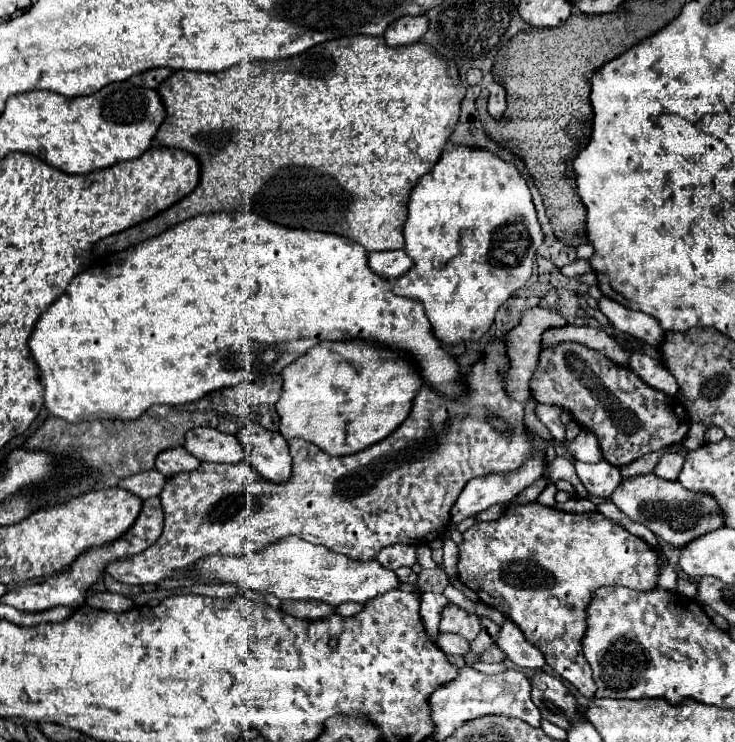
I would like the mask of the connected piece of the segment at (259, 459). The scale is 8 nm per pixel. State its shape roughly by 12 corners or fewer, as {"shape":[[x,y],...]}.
{"shape":[[258,423],[236,435],[246,461],[268,481],[292,473],[286,439]]}

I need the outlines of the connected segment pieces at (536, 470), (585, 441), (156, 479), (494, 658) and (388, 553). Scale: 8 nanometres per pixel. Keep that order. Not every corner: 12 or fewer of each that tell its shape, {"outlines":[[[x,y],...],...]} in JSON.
{"outlines":[[[538,453],[518,471],[468,481],[454,525],[492,505],[510,503],[544,473]],[[582,429],[566,443],[568,453],[584,463],[602,461],[598,437]],[[158,469],[126,477],[118,485],[140,499],[158,497],[166,477]],[[492,645],[482,651],[480,663],[500,663],[504,653]],[[390,545],[376,555],[386,569],[412,567],[412,545]]]}

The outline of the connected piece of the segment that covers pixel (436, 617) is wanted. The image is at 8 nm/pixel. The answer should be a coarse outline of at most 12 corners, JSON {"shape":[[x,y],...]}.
{"shape":[[424,593],[420,619],[426,635],[438,641],[440,611],[448,605],[442,593]]}

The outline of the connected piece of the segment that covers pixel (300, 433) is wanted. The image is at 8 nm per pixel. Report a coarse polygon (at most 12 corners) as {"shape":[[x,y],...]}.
{"shape":[[326,341],[282,373],[280,433],[330,455],[394,433],[410,359]]}

